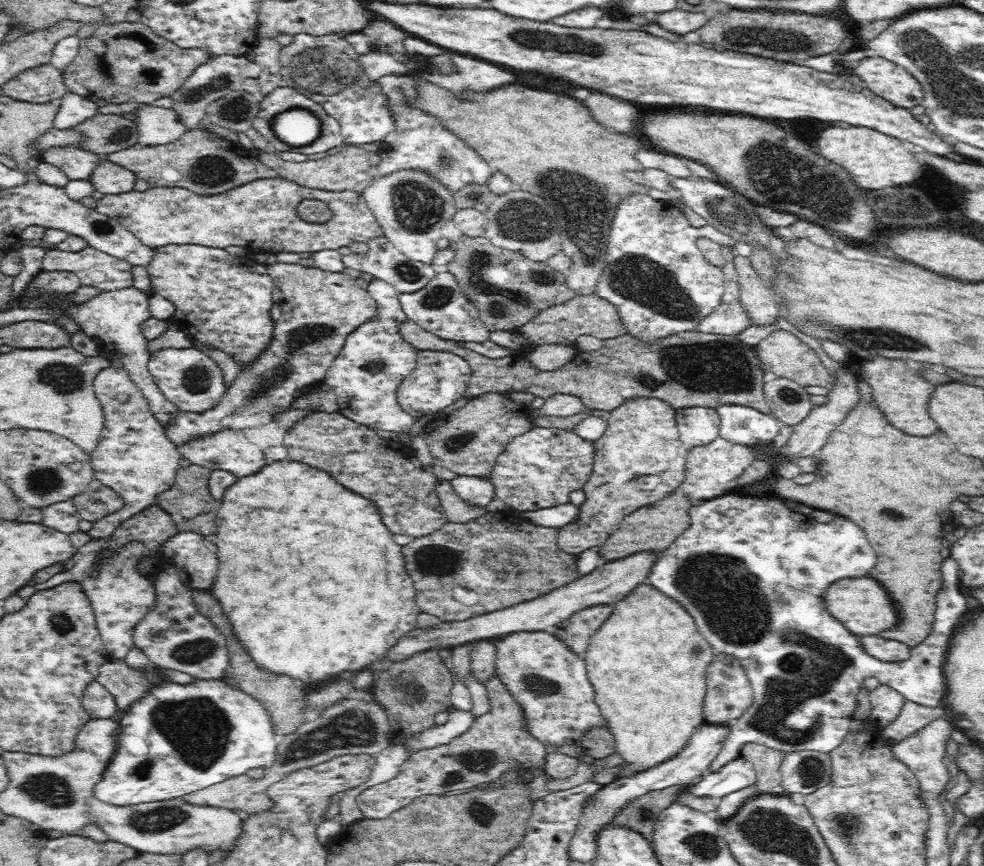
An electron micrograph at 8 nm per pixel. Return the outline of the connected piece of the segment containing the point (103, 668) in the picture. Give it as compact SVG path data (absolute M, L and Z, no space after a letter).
M114 659L103 662L98 667L95 681L114 697L118 714L129 710L134 702L148 696L148 690L162 684L166 676L162 668L150 664L145 667L132 667L126 659Z

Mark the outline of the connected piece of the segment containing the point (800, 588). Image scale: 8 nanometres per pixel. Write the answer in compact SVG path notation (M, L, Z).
M733 490L720 497L716 497L710 500L695 503L691 509L691 524L688 530L685 530L681 536L672 542L666 550L661 552L661 555L656 560L656 564L652 566L650 574L648 574L645 584L649 584L652 588L656 588L658 592L662 592L664 596L668 596L670 600L678 602L680 607L684 608L692 618L698 632L710 642L714 652L724 653L730 657L734 657L735 660L742 665L744 672L746 673L747 680L750 683L752 690L753 701L751 705L737 718L729 724L730 734L726 738L726 742L723 744L722 751L718 754L718 757L712 761L708 771L716 772L722 765L730 762L732 759L740 757L741 748L749 743L758 743L773 748L774 750L782 751L785 754L790 752L800 752L802 750L812 750L820 753L826 753L834 750L837 747L843 736L850 730L850 726L853 722L853 714L856 706L856 695L862 682L865 678L873 676L877 678L880 684L884 684L894 689L896 692L902 695L902 698L918 703L924 706L938 706L938 698L942 698L942 672L940 672L940 666L942 666L942 650L946 650L946 638L950 638L950 630L954 630L958 618L966 612L966 596L964 592L961 592L962 586L960 586L960 578L958 577L958 565L955 564L953 558L946 558L942 563L942 584L936 592L936 610L934 610L934 624L932 624L932 632L926 640L922 640L916 646L910 648L909 657L906 660L900 662L880 662L876 658L867 656L863 652L861 646L859 646L858 636L850 634L838 621L834 621L830 614L826 614L826 608L821 601L821 594L823 590L834 581L843 578L862 578L868 576L872 572L872 568L876 566L876 552L874 548L870 546L866 534L862 532L862 528L852 522L852 520L846 520L846 518L840 518L836 516L834 520L830 520L829 523L820 523L814 520L814 518L808 518L808 516L791 512L786 509L780 499L772 497L764 497L764 500L754 497L740 497Z

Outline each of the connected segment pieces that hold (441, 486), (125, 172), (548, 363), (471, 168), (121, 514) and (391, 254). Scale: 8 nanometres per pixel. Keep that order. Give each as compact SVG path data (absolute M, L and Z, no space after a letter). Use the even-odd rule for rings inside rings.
M435 479L434 493L438 497L440 506L446 514L446 521L454 524L466 524L476 521L485 513L484 506L477 506L463 500L454 490L453 484L449 480Z
M103 157L95 164L88 179L98 192L114 195L134 190L137 174Z
M548 343L531 348L528 353L530 363L542 371L556 370L563 367L577 351L575 344Z
M386 75L377 78L375 82L385 98L386 110L389 110L393 120L392 132L384 136L376 153L378 155L378 162L374 165L376 177L388 176L398 170L425 172L427 176L443 184L452 194L470 184L486 186L490 182L494 170L474 149L456 139L456 135L450 135L444 126L440 126L436 118L428 116L418 108L412 108L406 102L406 98L416 98L412 77Z
M114 364L99 370L93 378L93 389L102 409L103 427L97 445L88 454L89 461L95 479L115 491L125 502L124 509L110 513L86 531L95 541L109 538L120 523L154 505L156 495L166 492L174 484L182 455L167 440L163 426L151 413L146 397L122 365Z
M376 235L369 241L368 252L366 254L346 254L342 255L342 262L346 268L352 268L360 274L368 274L373 280L381 281L386 285L391 285L399 293L416 292L428 285L435 278L435 272L430 264L418 261L411 261L406 254L402 254L384 235Z

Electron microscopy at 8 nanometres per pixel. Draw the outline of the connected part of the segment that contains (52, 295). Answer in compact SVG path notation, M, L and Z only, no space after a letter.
M42 271L29 283L26 290L18 296L18 299L23 299L27 304L37 302L41 304L37 310L49 310L51 314L57 317L52 317L51 324L55 324L61 328L67 336L74 336L78 332L82 332L80 323L68 315L68 308L79 305L74 301L64 301L70 293L76 292L83 284L80 278L74 272L45 272Z

